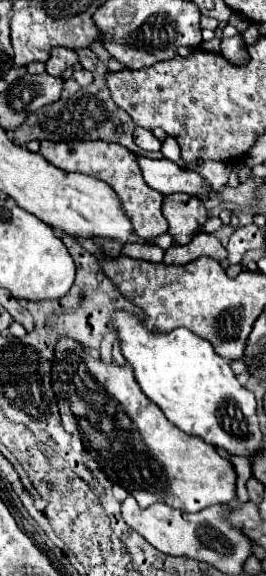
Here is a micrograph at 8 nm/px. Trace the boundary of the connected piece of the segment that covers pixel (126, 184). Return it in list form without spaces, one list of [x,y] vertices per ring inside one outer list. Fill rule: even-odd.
[[[43,140],[39,154],[43,154],[53,166],[57,166],[61,170],[85,172],[89,176],[103,178],[119,194],[123,208],[125,208],[125,214],[131,218],[131,222],[135,226],[135,234],[141,240],[149,240],[153,236],[167,232],[167,220],[161,214],[163,194],[145,184],[135,156],[125,146],[119,146],[119,144],[113,144],[113,142],[103,142],[103,140],[91,140],[91,142],[51,142],[51,140]]]

